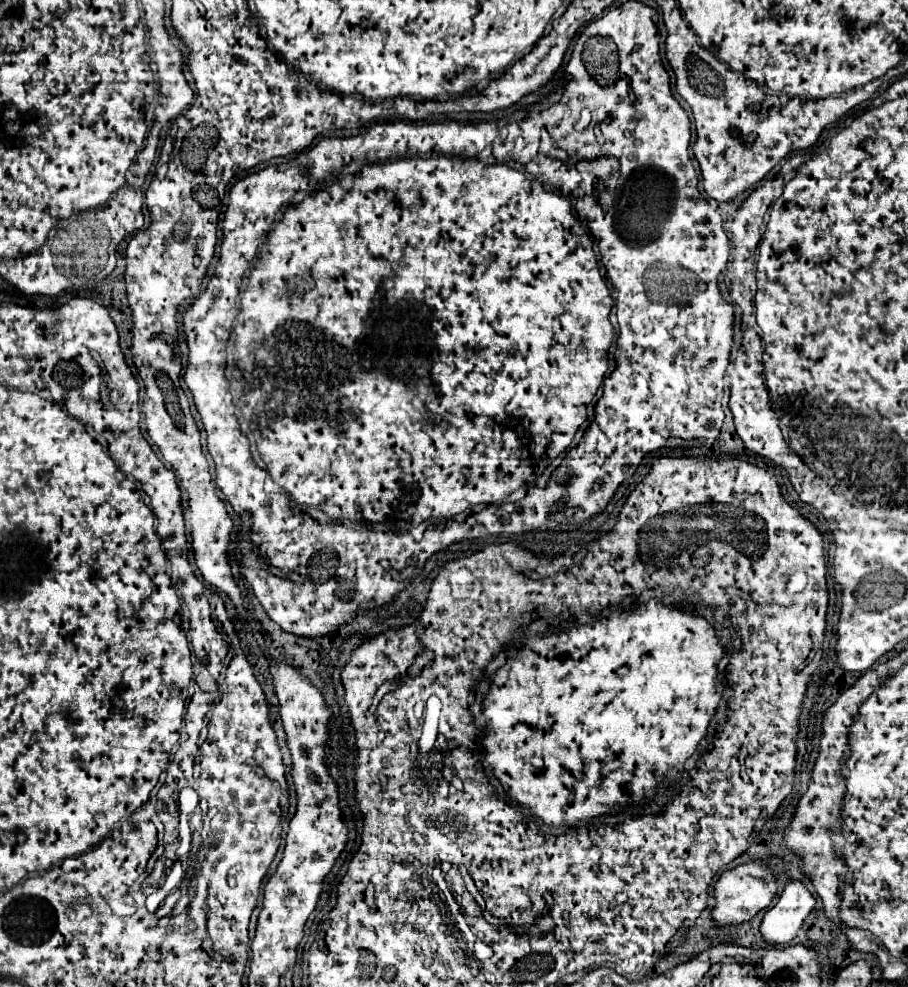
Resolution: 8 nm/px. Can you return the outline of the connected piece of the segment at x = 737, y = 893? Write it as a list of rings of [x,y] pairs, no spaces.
[[[752,860],[748,864],[742,864],[734,870],[724,872],[718,882],[714,884],[714,908],[712,908],[712,920],[718,926],[734,926],[752,920],[760,910],[768,908],[772,898],[776,894],[776,882],[768,868],[764,868],[760,862]]]

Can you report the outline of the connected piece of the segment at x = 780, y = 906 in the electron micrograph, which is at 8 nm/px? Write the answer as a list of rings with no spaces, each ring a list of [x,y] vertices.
[[[790,882],[786,884],[786,890],[782,892],[782,896],[778,898],[776,906],[770,908],[760,924],[760,934],[768,944],[788,944],[790,940],[796,938],[798,930],[804,924],[804,918],[810,914],[810,910],[814,908],[816,900],[812,898],[812,894],[808,892],[808,888],[802,882]]]

